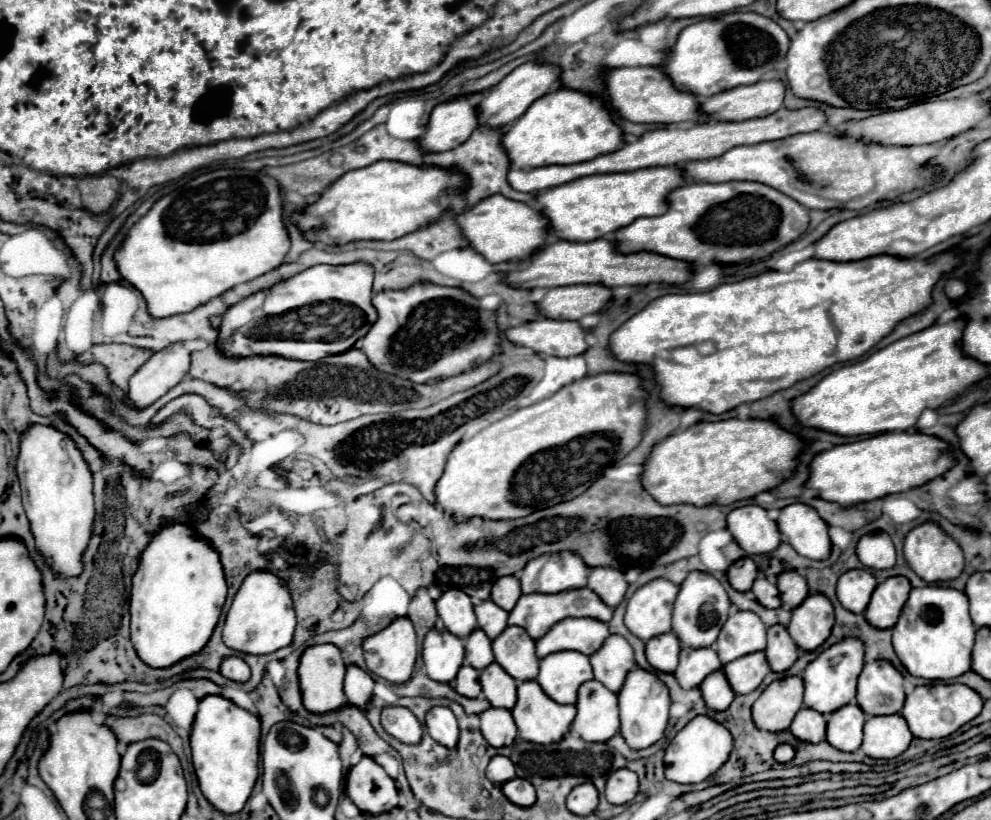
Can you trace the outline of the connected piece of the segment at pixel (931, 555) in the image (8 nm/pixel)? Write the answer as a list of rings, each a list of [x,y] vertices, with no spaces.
[[[924,522],[908,532],[904,538],[904,556],[910,568],[926,582],[946,582],[958,578],[964,568],[964,554],[954,538],[948,538],[936,522]]]

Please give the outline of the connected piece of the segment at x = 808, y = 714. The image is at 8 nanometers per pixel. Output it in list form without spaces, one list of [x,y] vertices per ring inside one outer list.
[[[802,706],[792,720],[790,732],[796,738],[800,738],[802,742],[816,744],[826,738],[826,718],[820,712],[816,712],[808,706]]]

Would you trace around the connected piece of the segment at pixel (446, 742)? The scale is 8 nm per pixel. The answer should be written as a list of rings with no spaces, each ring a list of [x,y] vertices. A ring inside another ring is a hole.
[[[432,706],[426,712],[426,728],[430,736],[446,748],[454,748],[458,742],[458,722],[450,708]]]

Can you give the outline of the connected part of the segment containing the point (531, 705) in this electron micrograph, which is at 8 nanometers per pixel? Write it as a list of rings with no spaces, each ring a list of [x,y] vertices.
[[[528,680],[518,684],[518,702],[512,708],[512,716],[518,726],[518,738],[534,744],[550,744],[558,742],[568,732],[572,718],[576,716],[576,708],[552,702],[552,698],[548,698],[544,690],[540,690],[540,684],[536,680]]]

